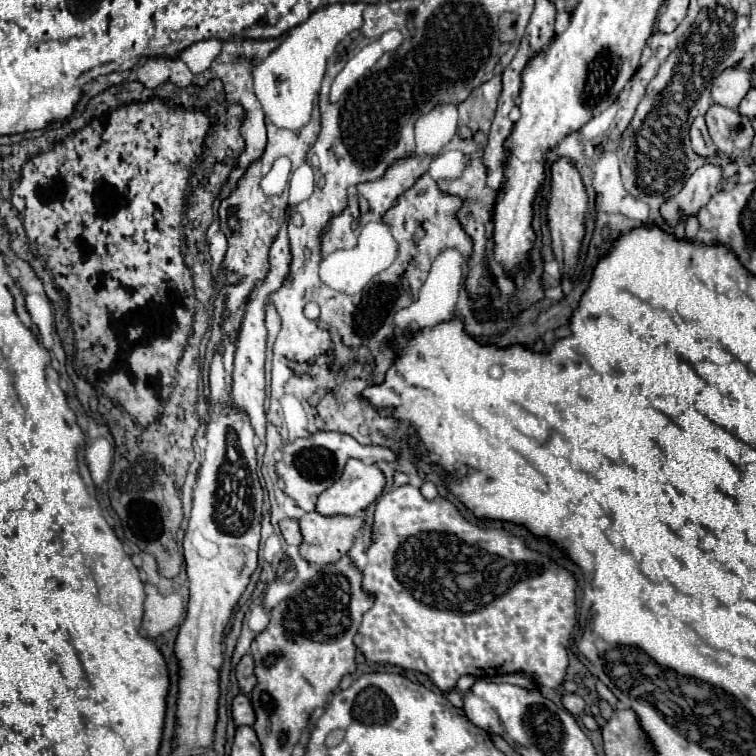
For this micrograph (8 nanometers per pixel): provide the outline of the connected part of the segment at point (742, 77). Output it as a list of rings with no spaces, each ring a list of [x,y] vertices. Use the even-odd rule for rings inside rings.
[[[729,68],[719,78],[713,80],[711,96],[715,104],[737,108],[743,96],[749,92],[749,88],[751,88],[751,68],[749,70]]]

